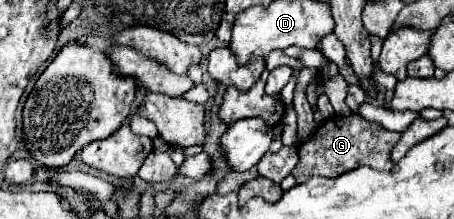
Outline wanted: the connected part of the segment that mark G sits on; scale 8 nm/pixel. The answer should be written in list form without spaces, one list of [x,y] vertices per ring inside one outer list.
[[[351,114],[347,118],[333,116],[325,120],[315,130],[311,140],[299,148],[299,164],[293,168],[291,174],[297,178],[297,182],[307,182],[311,176],[337,178],[363,164],[375,170],[389,172],[395,166],[391,160],[391,148],[399,142],[399,138],[401,136],[397,132],[389,132],[383,126],[367,122],[357,114]]]

